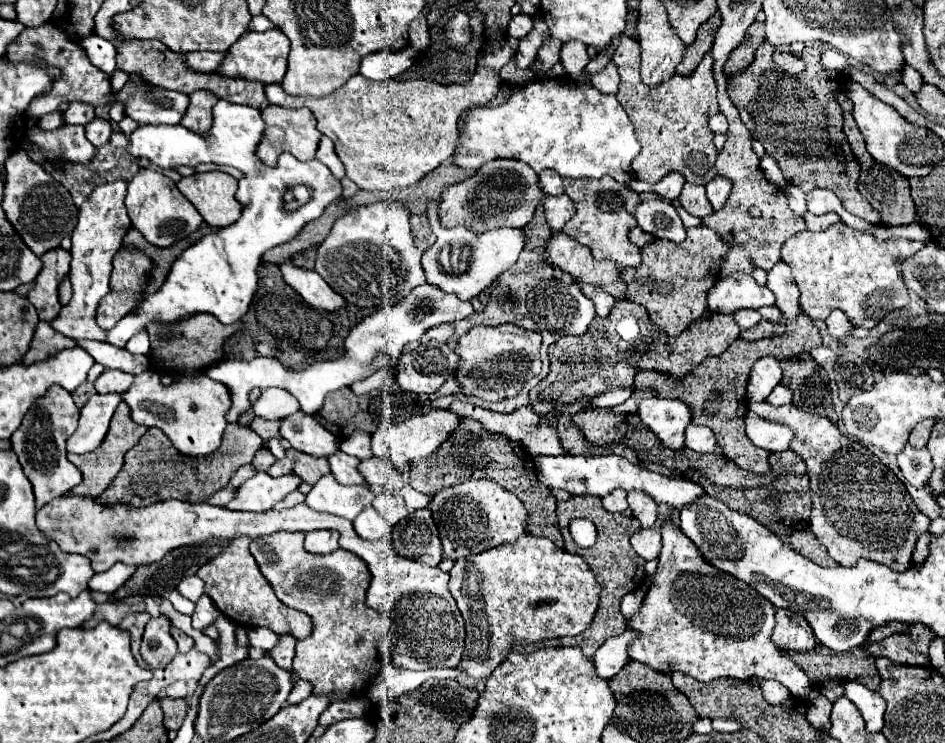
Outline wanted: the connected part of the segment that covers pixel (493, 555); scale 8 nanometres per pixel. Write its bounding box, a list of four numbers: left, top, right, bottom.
[448,535,600,679]

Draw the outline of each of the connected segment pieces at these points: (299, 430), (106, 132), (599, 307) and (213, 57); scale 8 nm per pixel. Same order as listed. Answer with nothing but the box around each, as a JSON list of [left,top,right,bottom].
[[280,411,340,457],[84,117,112,147],[582,285,616,317],[186,51,228,71]]

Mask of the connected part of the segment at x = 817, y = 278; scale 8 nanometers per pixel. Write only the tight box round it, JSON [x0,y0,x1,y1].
[782,221,924,329]

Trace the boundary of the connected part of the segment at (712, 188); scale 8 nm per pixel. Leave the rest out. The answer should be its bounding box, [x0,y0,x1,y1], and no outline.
[706,175,732,211]

